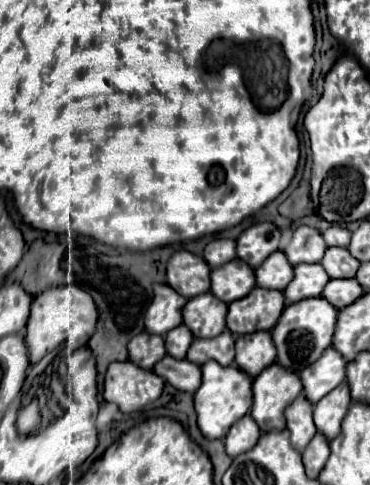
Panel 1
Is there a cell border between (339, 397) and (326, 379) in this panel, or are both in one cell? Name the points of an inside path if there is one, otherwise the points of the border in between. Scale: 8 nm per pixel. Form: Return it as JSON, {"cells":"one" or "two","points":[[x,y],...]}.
{"cells":"two","points":[[314,404],[317,404],[329,391],[332,391],[339,383],[346,380]]}

